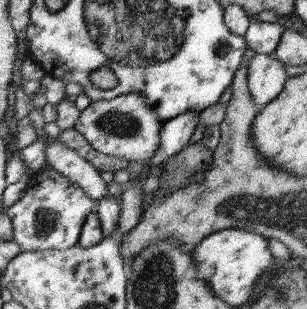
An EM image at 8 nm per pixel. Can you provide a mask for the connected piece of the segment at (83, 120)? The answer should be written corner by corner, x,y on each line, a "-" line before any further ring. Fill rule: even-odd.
132,92
110,101
91,101
90,105
80,112
74,129
78,130
98,153
121,158
129,163
145,164
159,151
163,124
145,95

